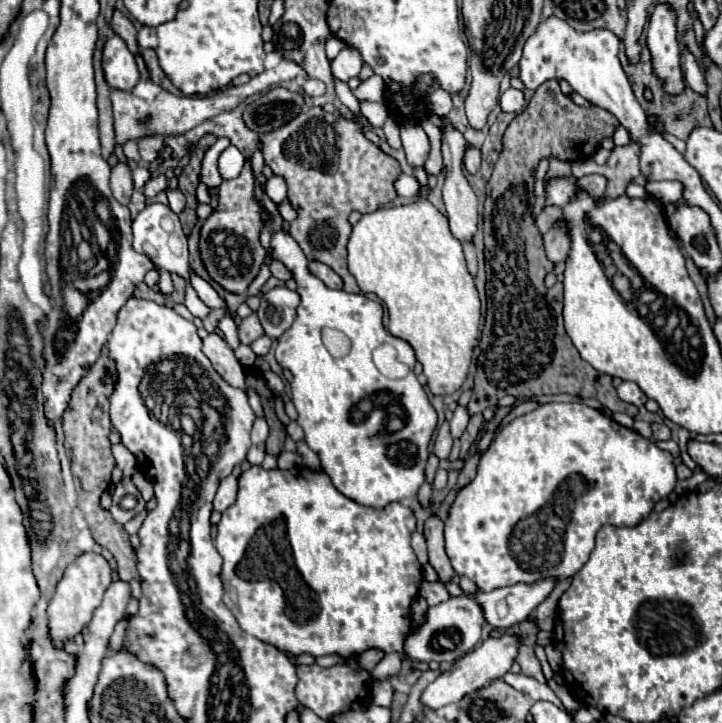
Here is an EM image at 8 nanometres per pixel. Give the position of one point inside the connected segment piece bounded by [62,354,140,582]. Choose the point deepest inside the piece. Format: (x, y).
(86, 426)

